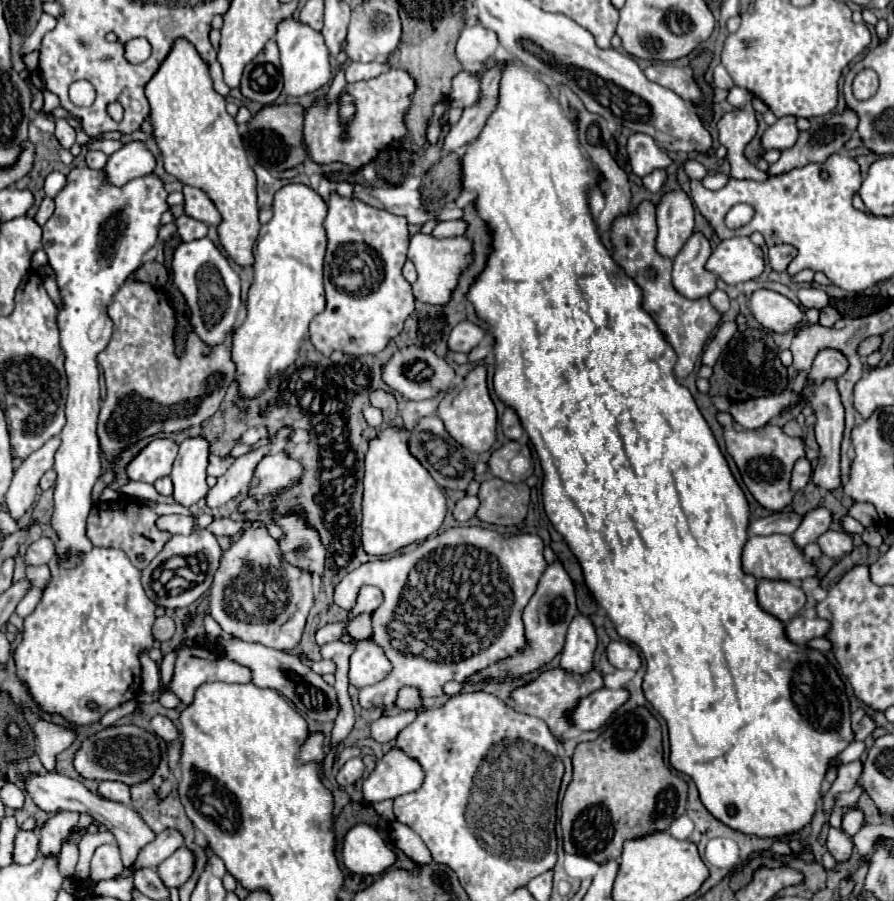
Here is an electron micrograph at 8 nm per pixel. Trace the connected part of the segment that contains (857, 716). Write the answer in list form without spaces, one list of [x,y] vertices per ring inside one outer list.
[[[858,708],[852,714],[852,732],[854,732],[854,740],[864,740],[868,734],[872,734],[876,728],[876,724],[870,720],[870,716],[866,716],[866,712],[862,708]]]

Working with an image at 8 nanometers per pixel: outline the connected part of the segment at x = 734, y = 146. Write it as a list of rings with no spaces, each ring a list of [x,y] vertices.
[[[746,106],[742,110],[732,110],[718,120],[718,142],[728,150],[726,160],[731,168],[732,178],[766,180],[767,172],[750,164],[744,156],[744,146],[754,138],[758,122],[754,118],[754,108]]]

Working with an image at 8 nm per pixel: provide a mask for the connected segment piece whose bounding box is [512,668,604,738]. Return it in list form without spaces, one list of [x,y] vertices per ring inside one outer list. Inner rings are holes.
[[[554,668],[554,670],[542,672],[534,682],[530,682],[530,684],[526,684],[526,686],[514,690],[514,692],[512,692],[512,698],[516,700],[516,710],[518,710],[518,712],[524,712],[524,714],[542,718],[542,720],[548,724],[548,728],[552,730],[552,734],[554,734],[556,738],[560,738],[560,734],[570,728],[570,724],[568,724],[568,720],[566,720],[564,714],[566,714],[570,708],[574,708],[574,704],[576,704],[580,698],[588,696],[588,694],[594,692],[594,690],[600,690],[602,686],[604,686],[602,676],[600,676],[596,670],[592,670],[592,672],[580,676],[580,674],[566,672],[566,670],[562,670],[562,668]]]

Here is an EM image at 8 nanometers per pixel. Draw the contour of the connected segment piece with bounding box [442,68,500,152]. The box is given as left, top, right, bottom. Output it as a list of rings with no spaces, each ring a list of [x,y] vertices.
[[[498,68],[484,72],[484,78],[482,78],[482,100],[476,106],[466,108],[462,112],[462,118],[458,120],[458,124],[454,124],[450,128],[450,132],[446,134],[444,144],[442,144],[444,152],[458,152],[464,144],[472,142],[480,134],[480,130],[486,124],[486,118],[490,116],[490,112],[496,106],[498,82],[500,82],[500,70]]]

